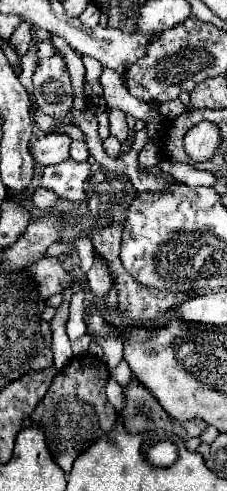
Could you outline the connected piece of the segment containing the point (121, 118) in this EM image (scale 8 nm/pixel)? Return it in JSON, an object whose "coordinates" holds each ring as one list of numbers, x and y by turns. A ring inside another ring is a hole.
{"coordinates":[[119,109,109,111,109,125,111,125,111,135,127,135,127,119,125,113]]}

